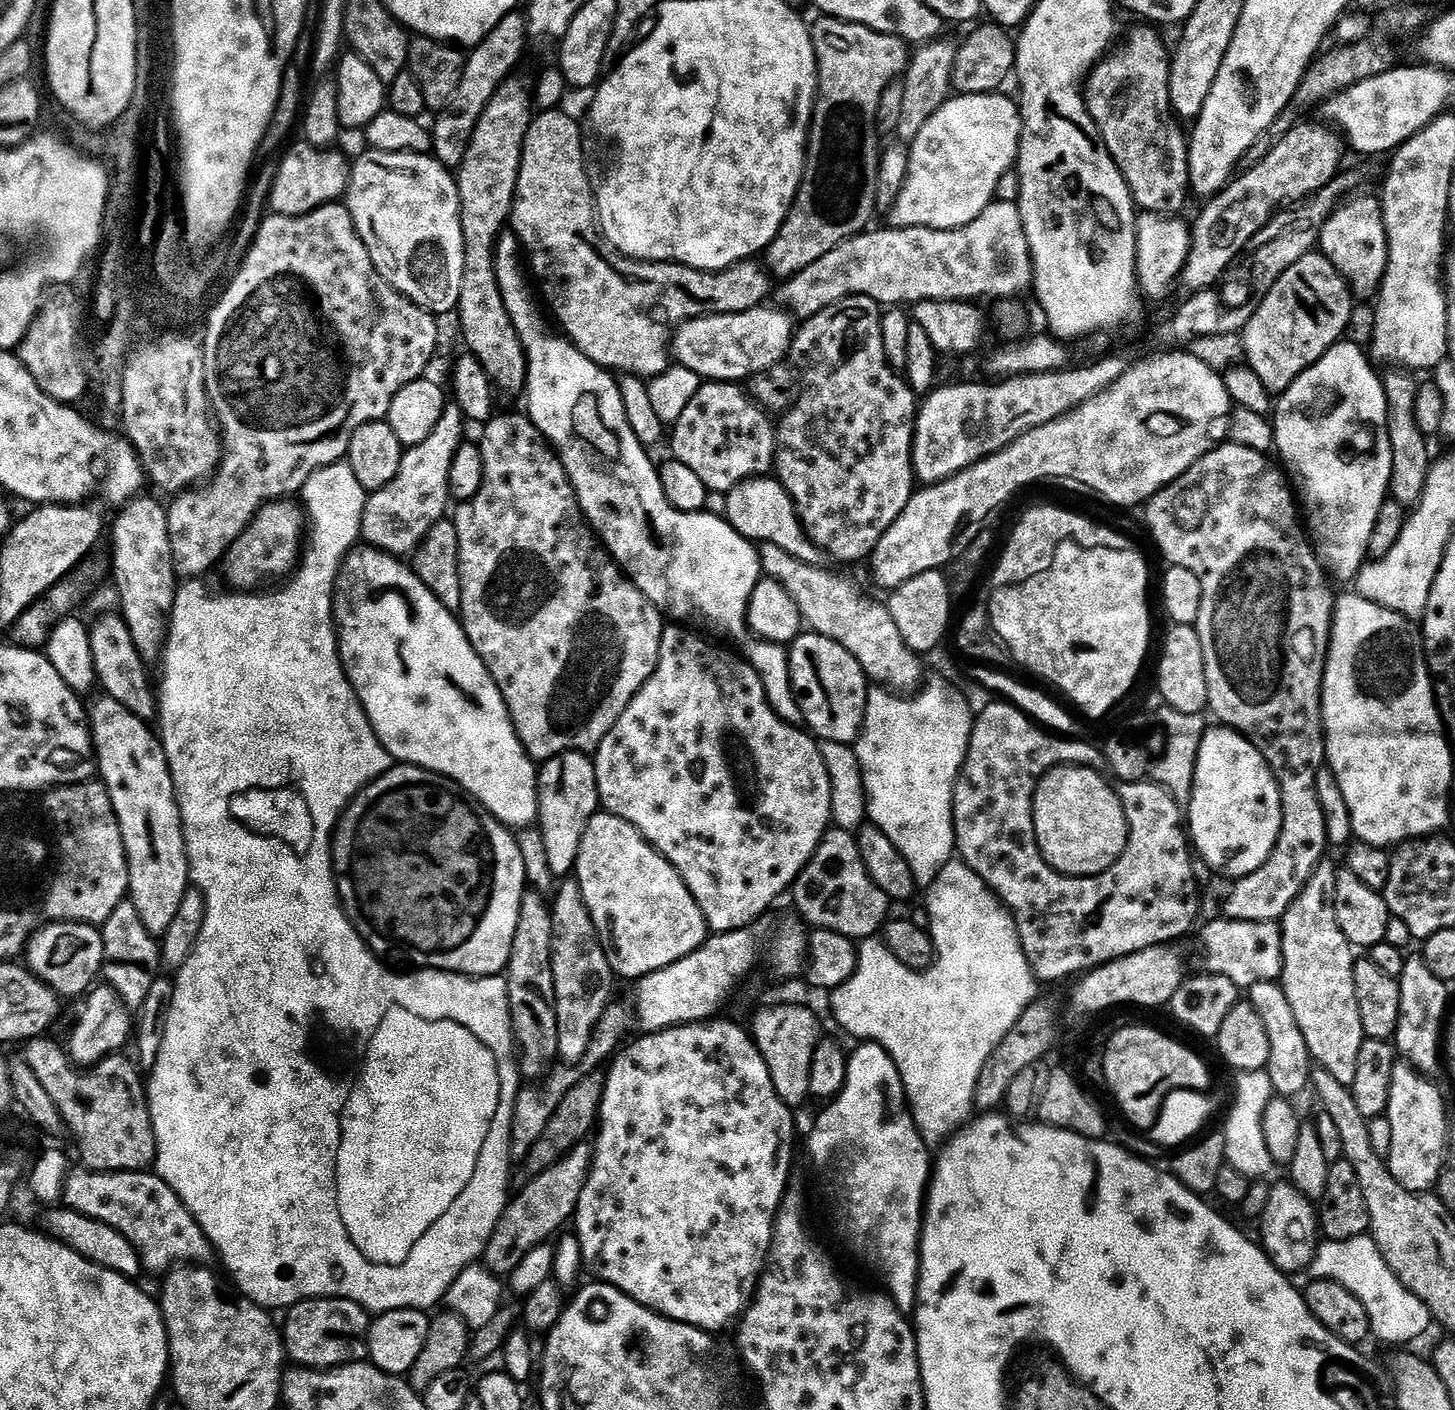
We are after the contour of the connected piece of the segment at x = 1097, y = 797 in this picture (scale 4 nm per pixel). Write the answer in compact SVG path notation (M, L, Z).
M1060 765L1048 771L1036 788L1032 813L1035 820L1035 836L1044 861L1058 873L1070 877L1100 876L1120 860L1128 845L1131 819L1121 801L1119 791L1104 780L1101 773L1092 768L1076 765Z

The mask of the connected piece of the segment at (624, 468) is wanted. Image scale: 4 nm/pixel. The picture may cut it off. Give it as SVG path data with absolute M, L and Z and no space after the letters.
M608 400L608 428L612 428L612 432L616 432L616 436L612 436L612 445L607 449L609 453L616 455L616 465L613 468L574 468L574 466L568 468L568 477L572 483L572 488L576 491L576 497L580 503L580 509L584 511L584 517L588 519L589 524L592 526L592 531L600 537L600 543L608 549L608 553L612 555L612 559L620 565L621 570L624 571L624 575L632 581L633 584L638 586L638 590L649 602L649 605L653 609L661 608L668 616L673 616L673 621L683 622L685 625L693 626L692 624L697 624L700 629L705 633L711 634L713 637L725 636L728 640L733 640L736 644L744 644L744 652L742 651L743 659L747 660L749 664L752 665L753 670L760 676L760 681L762 686L766 690L766 698L768 699L768 705L772 707L773 710L782 719L787 722L787 724L793 726L800 726L804 724L804 715L802 710L798 706L796 701L796 695L792 693L792 679L790 678L790 662L788 661L788 648L782 644L772 644L768 640L762 640L759 638L750 637L750 629L748 627L748 603L750 598L754 594L756 589L756 584L762 579L761 571L761 560L757 545L745 538L742 534L738 534L738 530L734 530L734 526L728 523L727 519L723 515L717 514L717 516L711 516L708 510L701 510L698 512L679 512L677 508L672 507L672 505L664 499L664 491L662 491L662 482L660 481L660 473L654 467L652 468L652 460L648 457L650 454L649 449L640 444L639 438L635 436L634 430L631 429L630 422L627 421L626 410L623 404L616 404L616 400Z

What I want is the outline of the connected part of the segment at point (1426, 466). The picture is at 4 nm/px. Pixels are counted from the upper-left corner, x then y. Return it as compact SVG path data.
M1392 370L1389 376L1383 377L1384 393L1388 399L1388 433L1390 434L1390 454L1392 455L1392 473L1390 474L1390 486L1388 491L1391 499L1398 501L1406 510L1415 509L1419 504L1422 494L1426 490L1426 478L1428 471L1432 469L1434 456L1428 453L1429 437L1422 434L1422 430L1418 430L1418 422L1414 422L1414 400L1418 398L1420 384L1415 380L1415 375L1409 374L1404 370Z

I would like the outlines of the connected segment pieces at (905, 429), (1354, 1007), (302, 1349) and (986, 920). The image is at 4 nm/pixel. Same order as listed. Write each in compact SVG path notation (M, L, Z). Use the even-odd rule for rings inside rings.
M850 296L846 300L839 300L826 310L807 317L803 324L804 326L801 325L795 333L795 341L790 353L791 363L802 373L802 391L796 405L783 413L781 420L784 421L779 421L774 472L784 489L792 496L793 502L796 503L796 512L800 515L805 535L809 536L829 557L833 556L836 560L845 560L848 564L854 563L855 560L867 561L878 546L878 542L894 526L902 510L906 510L906 506L912 501L914 489L918 484L915 470L912 468L912 446L916 438L918 396L909 381L903 375L899 376L901 373L892 366L887 354L884 353L882 308L869 296Z
M1325 858L1320 861L1319 866L1314 870L1314 874L1310 876L1306 886L1298 894L1298 898L1294 898L1290 910L1286 910L1284 915L1280 929L1284 965L1282 966L1282 974L1278 983L1283 988L1286 999L1290 1001L1290 1007L1294 1010L1294 1018L1298 1018L1298 1026L1302 1026L1302 1034L1306 1038L1306 1046L1310 1046L1310 1054L1313 1061L1319 1067L1325 1068L1338 1082L1350 1086L1354 1082L1354 1074L1358 1070L1358 1050L1362 1050L1366 1037L1362 1030L1362 1014L1358 1014L1358 994L1354 990L1354 966L1356 965L1357 957L1354 955L1352 943L1348 941L1346 934L1342 934L1342 926L1338 926L1338 914L1334 914L1334 890L1338 890L1338 865L1331 858Z
M331 1298L303 1300L287 1309L285 1316L288 1317L284 1324L282 1320L284 1351L293 1365L327 1370L368 1360L370 1313L358 1302Z
M953 858L948 861L945 868L940 869L938 878L927 889L928 892L928 924L933 944L936 945L936 959L930 968L917 970L907 968L890 954L887 944L880 938L869 938L859 945L858 955L856 958L856 972L849 978L845 984L831 989L832 996L832 1016L849 1032L855 1039L860 1042L871 1042L881 1044L890 1054L894 1066L898 1066L898 1074L904 1083L904 1095L908 1097L908 1102L912 1110L912 1121L916 1123L916 1129L924 1139L925 1144L929 1146L943 1145L953 1134L960 1131L973 1119L974 1105L976 1103L976 1087L980 1081L982 1070L986 1062L994 1054L994 1050L1006 1038L1006 1034L1022 1018L1022 1014L1037 999L1036 987L1038 981L1032 975L1032 968L1028 964L1026 954L1020 945L1020 935L1016 929L1016 921L1012 919L1012 913L1001 904L996 897L996 893L989 888L988 883L974 870L970 870L968 865L959 858Z

